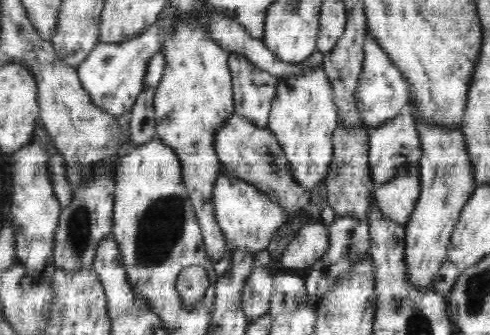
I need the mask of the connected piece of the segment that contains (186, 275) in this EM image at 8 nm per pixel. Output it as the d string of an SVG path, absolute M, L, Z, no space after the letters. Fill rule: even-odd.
M191 266L183 269L179 274L176 284L177 293L183 300L183 307L194 310L196 303L203 299L210 285L206 269L201 266Z

